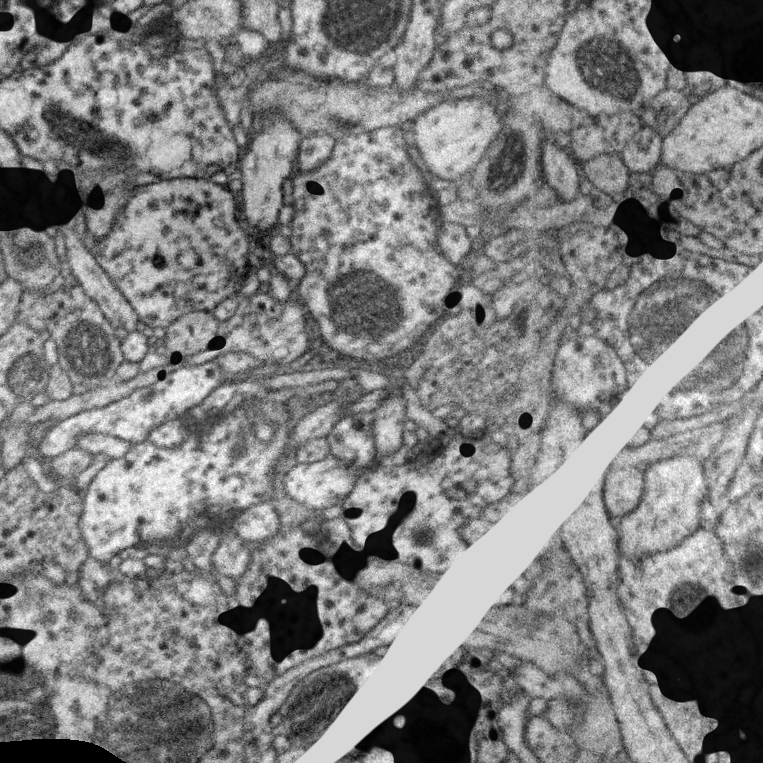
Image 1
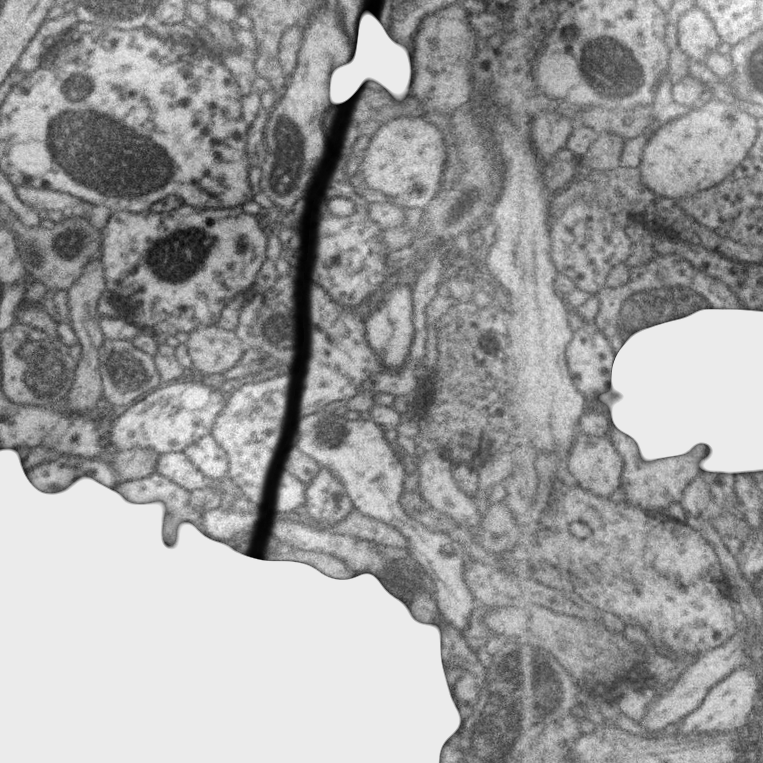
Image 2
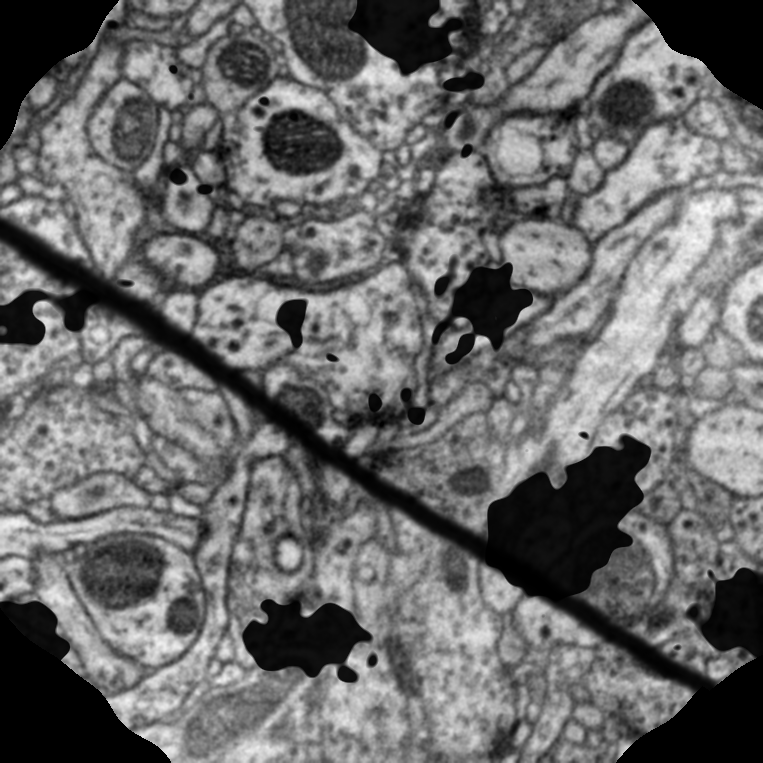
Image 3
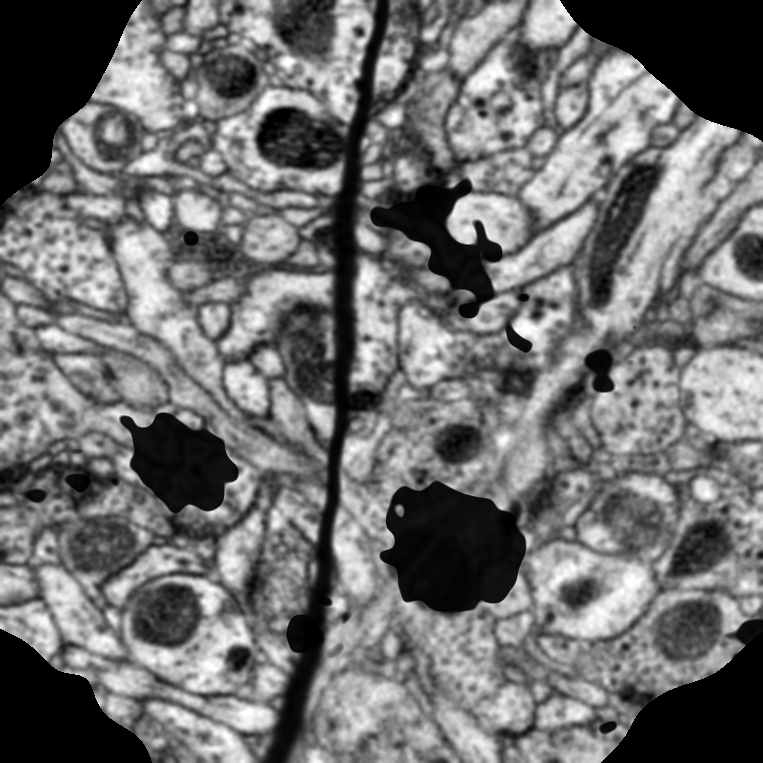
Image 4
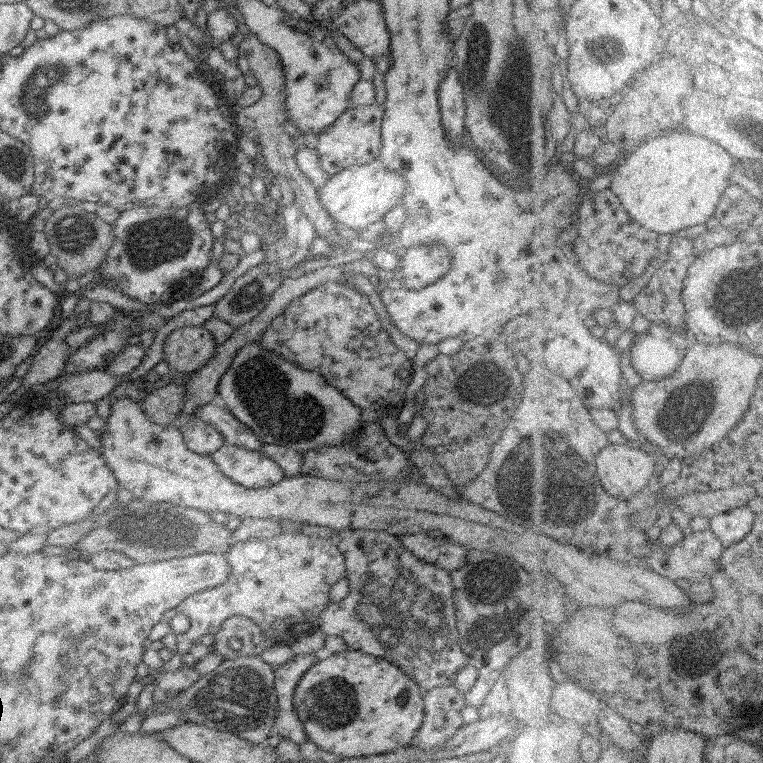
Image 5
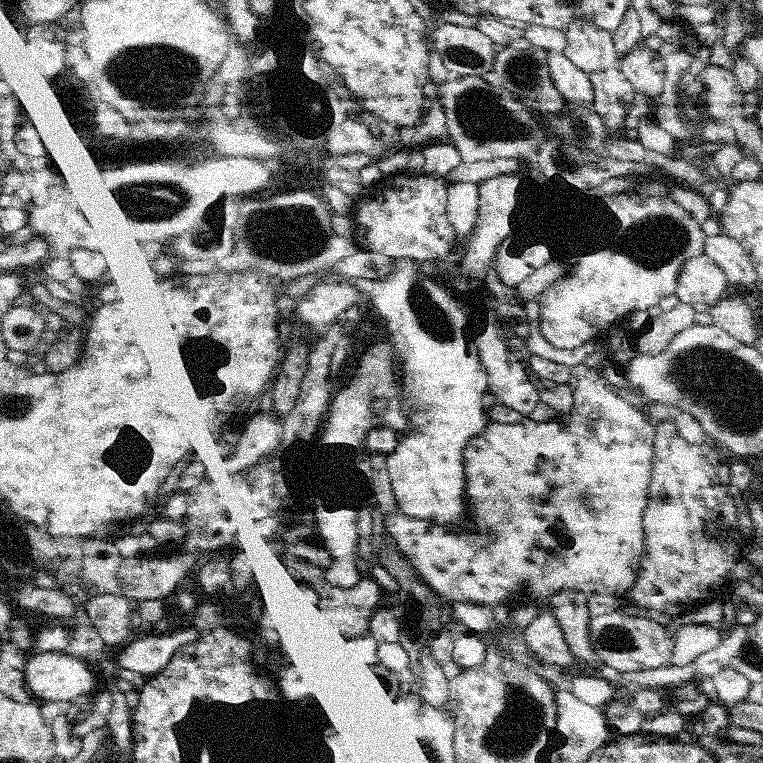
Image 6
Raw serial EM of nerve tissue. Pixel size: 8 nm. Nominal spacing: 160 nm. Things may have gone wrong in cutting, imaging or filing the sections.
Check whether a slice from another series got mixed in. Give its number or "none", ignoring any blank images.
6

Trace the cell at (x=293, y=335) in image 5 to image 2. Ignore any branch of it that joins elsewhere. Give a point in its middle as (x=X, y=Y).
(x=321, y=356)

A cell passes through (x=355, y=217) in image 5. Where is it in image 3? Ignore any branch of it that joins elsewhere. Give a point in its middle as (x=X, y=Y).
(x=545, y=256)

